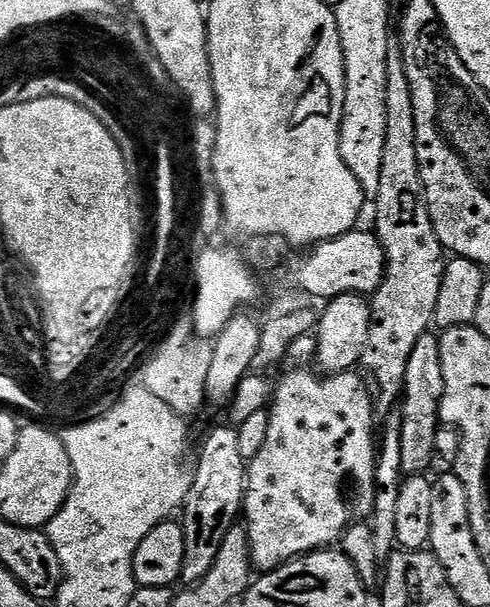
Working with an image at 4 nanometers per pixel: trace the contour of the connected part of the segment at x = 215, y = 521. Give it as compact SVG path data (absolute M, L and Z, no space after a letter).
M235 425L216 426L204 438L200 446L200 459L195 459L192 487L182 507L182 525L186 536L186 560L180 573L185 583L195 584L206 577L218 552L226 540L226 532L237 525L242 514L246 487L250 482L250 470L238 445L239 429Z

